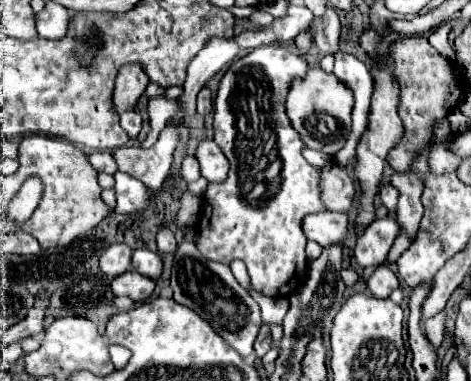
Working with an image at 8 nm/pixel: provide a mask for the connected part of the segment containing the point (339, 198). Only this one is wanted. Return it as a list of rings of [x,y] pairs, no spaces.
[[[330,164],[322,170],[320,192],[326,192],[326,208],[328,210],[336,210],[336,212],[350,210],[352,200],[354,200],[353,182],[353,178],[338,164]]]

